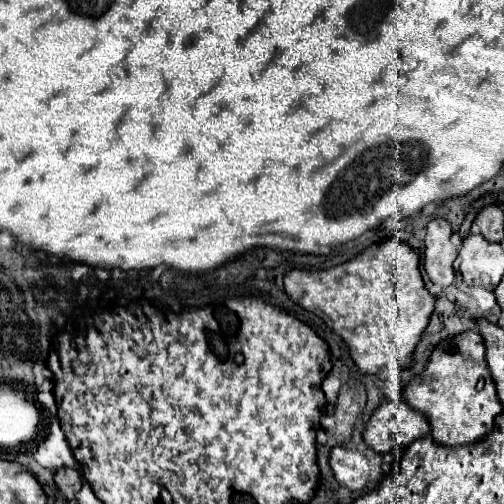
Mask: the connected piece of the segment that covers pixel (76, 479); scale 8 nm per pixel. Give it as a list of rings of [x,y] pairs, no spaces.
[[[60,468],[60,470],[54,474],[54,482],[56,482],[58,490],[60,490],[68,500],[74,500],[74,496],[78,494],[78,490],[80,490],[80,486],[82,486],[80,472],[74,470],[74,468]]]

